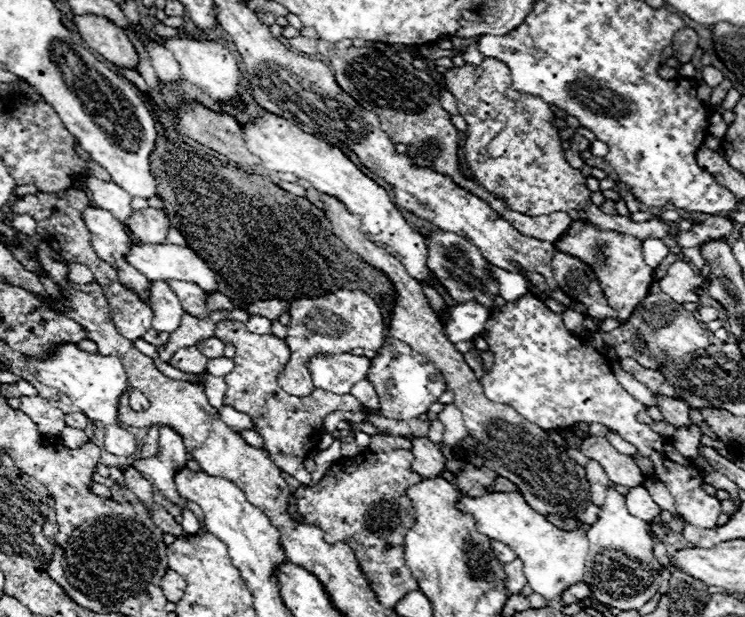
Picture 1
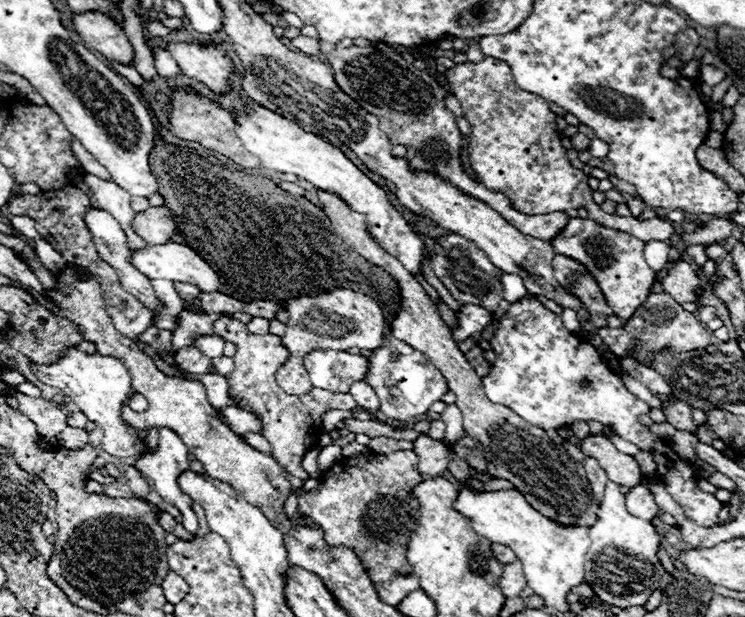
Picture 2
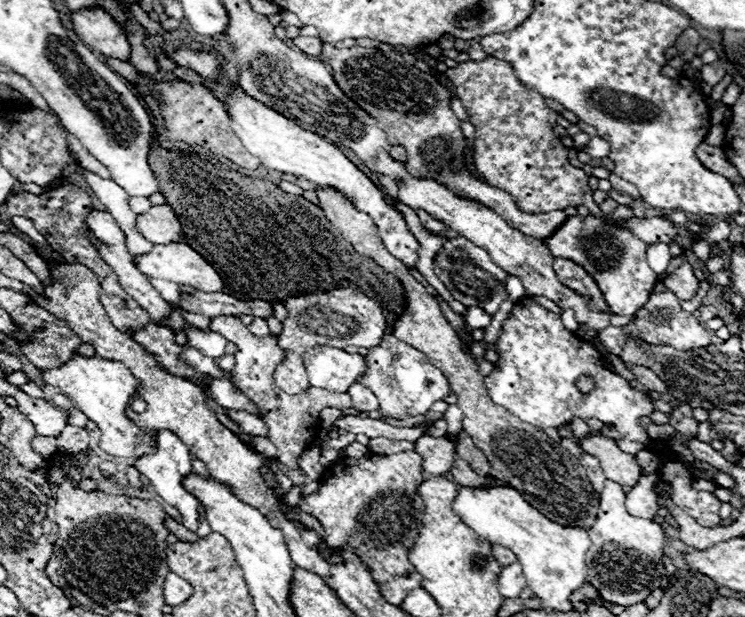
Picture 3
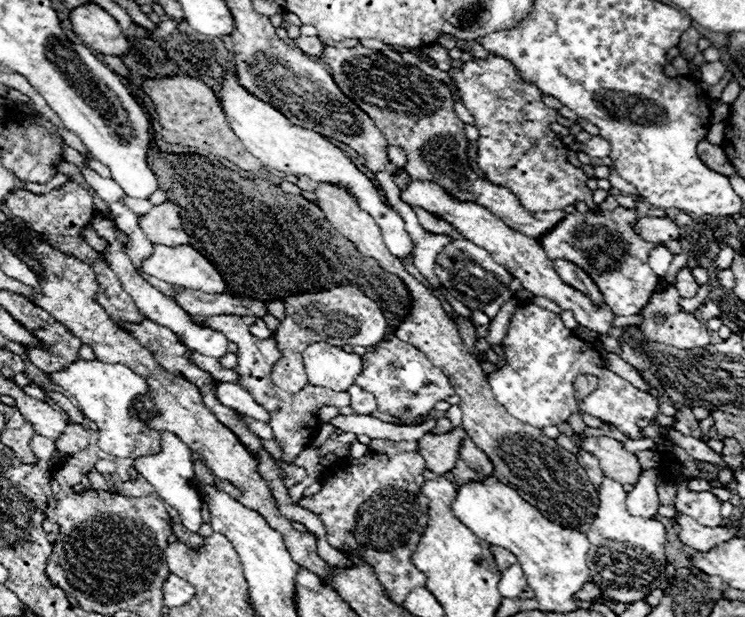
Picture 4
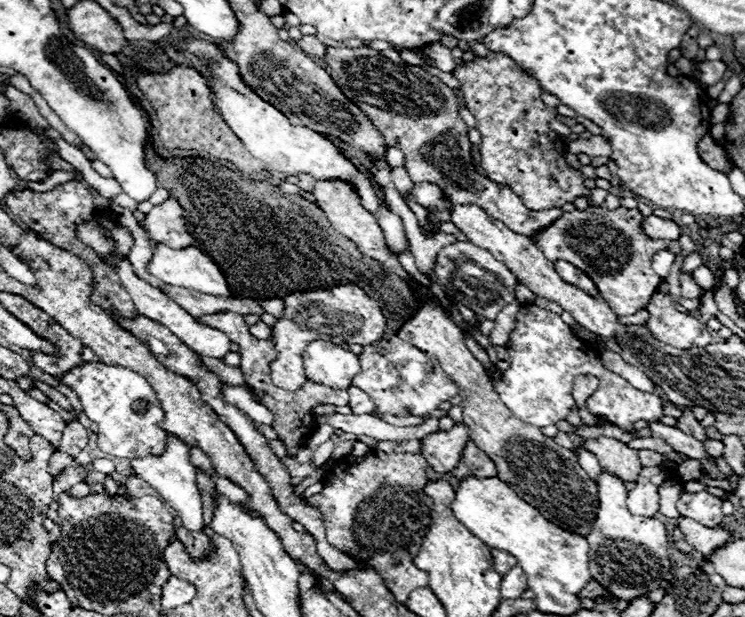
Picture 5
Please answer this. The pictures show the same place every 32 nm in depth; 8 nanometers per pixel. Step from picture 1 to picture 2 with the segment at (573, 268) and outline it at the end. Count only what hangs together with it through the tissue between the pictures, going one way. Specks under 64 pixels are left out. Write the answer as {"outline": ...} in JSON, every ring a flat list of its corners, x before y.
{"outline":[[556,254,552,260,554,276,556,280,576,298,580,298,590,314,602,314,602,316,614,316,614,310,606,304,606,298,602,296,602,290,594,276,588,272,584,264,570,256]]}

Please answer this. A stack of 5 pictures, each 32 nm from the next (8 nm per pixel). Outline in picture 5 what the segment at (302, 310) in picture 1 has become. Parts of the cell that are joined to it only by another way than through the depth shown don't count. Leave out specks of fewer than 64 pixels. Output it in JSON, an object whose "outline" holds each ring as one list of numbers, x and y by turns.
{"outline":[[356,284,334,286,330,290,302,292,284,298,284,316,276,322,272,330,274,348,278,358,270,364,272,382,288,392,296,392,306,382,302,366,302,350,314,340,326,340,332,344,360,344,370,346,382,340,386,332,386,318,380,310,380,304,364,294]]}

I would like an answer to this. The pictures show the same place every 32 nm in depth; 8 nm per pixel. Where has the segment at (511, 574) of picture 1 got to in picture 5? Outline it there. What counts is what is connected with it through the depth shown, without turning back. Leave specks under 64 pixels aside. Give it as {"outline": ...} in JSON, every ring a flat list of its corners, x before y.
{"outline":[[516,564,514,568,510,568,510,572,506,572,502,576,502,582,500,582,500,596,504,600,516,600,520,598,520,594,526,590,526,576,522,572,522,568]]}

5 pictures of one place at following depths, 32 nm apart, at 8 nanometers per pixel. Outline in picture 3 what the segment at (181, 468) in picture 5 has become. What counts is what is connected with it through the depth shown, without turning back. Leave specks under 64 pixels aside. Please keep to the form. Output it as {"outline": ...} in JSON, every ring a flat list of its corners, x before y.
{"outline":[[160,430,158,432,158,450,156,454,152,456,142,456,134,462,136,470,146,476,150,480,150,484,154,486,154,490,158,492,158,496,162,496,164,502,168,502,170,506,174,506,180,514,182,514,182,524,190,530,190,532,196,532,198,530,198,512,196,512,196,506,198,506,198,500,194,496,190,496,190,492,186,492,182,488,182,478,186,474,190,474,190,450,188,446,170,430]]}

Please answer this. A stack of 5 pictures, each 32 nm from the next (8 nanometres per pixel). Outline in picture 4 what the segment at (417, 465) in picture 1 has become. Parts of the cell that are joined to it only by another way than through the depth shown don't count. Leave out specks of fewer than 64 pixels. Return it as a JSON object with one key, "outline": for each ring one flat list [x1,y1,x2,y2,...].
{"outline":[[456,428,440,436,422,436,422,440,418,440,418,452,426,460,426,470,438,476,450,472,458,460,458,450,464,436,464,428]]}

